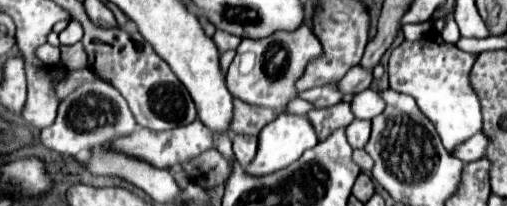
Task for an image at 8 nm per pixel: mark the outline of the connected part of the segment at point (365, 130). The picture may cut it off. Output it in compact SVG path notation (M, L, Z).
M353 120L347 126L347 142L353 148L363 148L369 140L369 134L371 134L371 122L367 120Z

